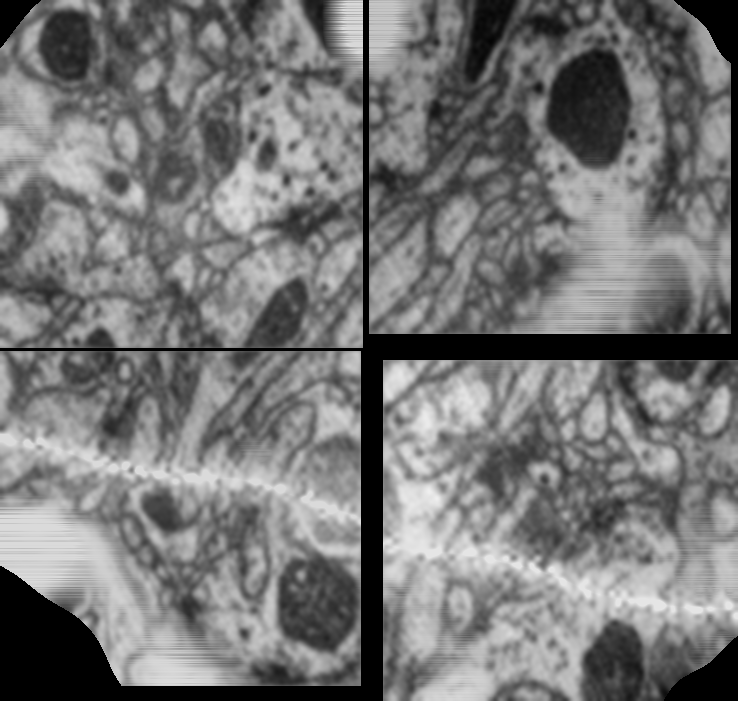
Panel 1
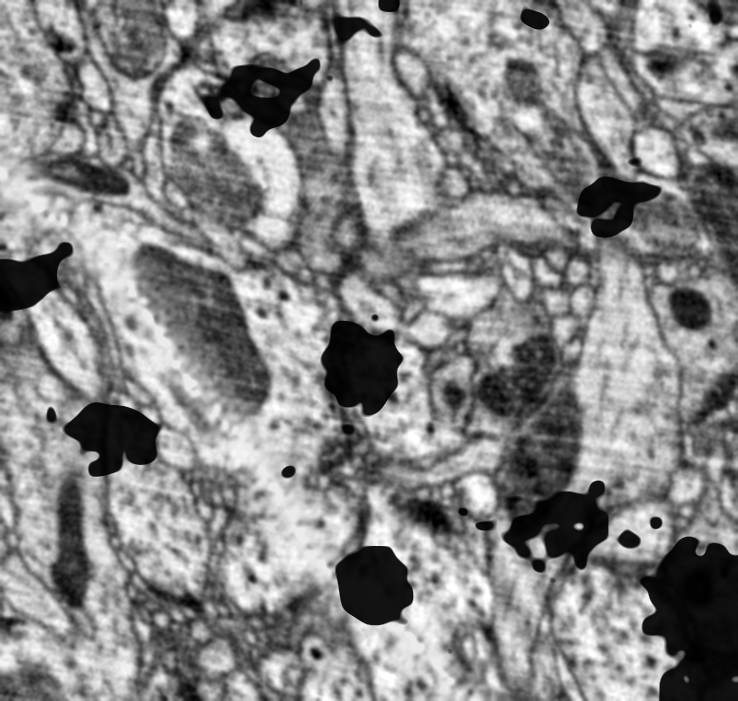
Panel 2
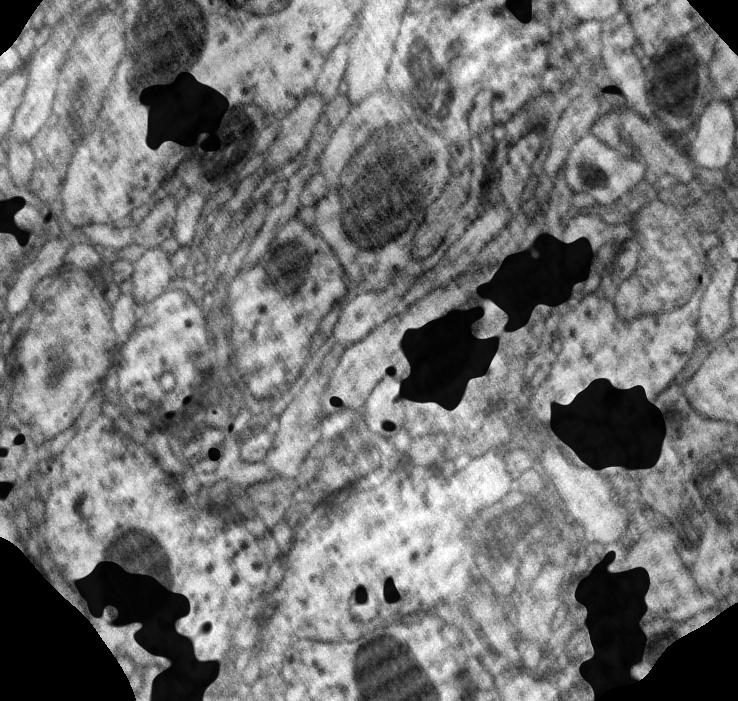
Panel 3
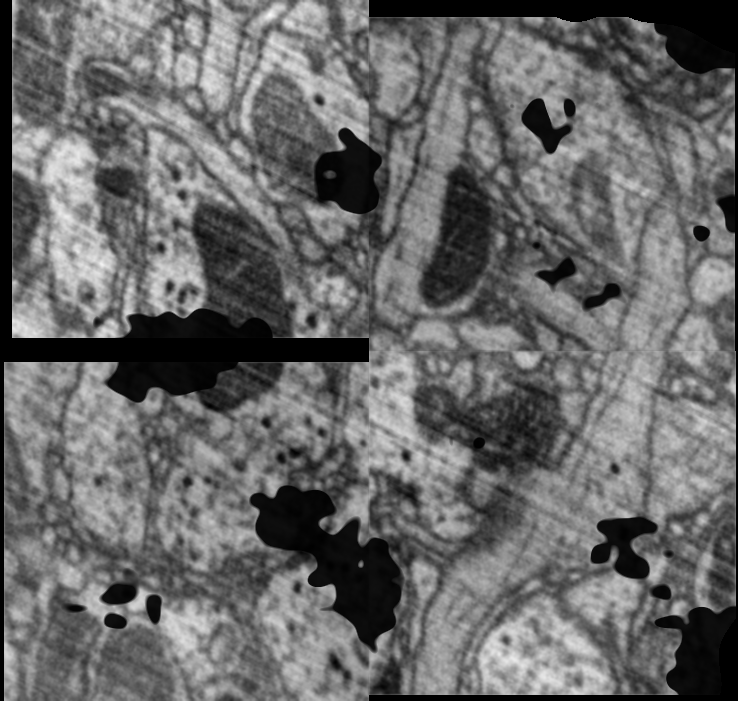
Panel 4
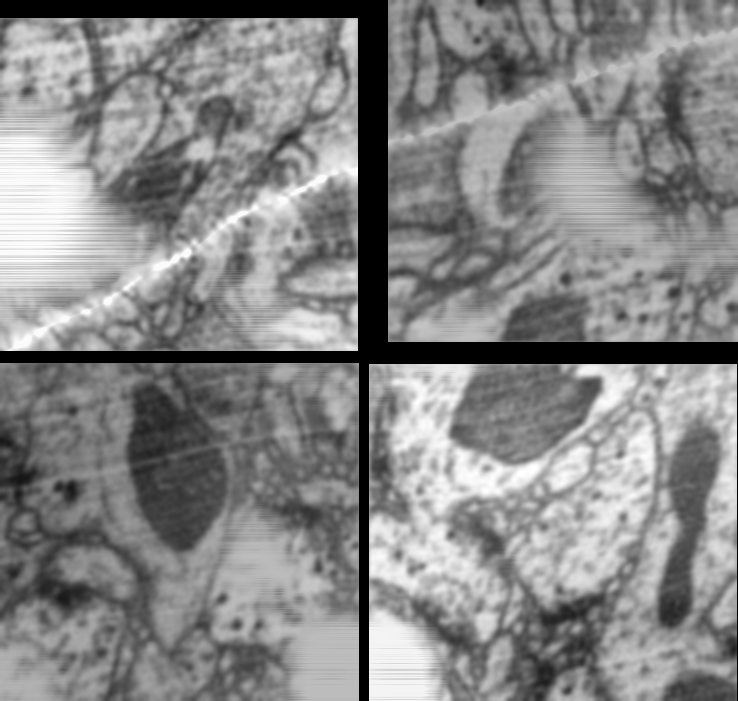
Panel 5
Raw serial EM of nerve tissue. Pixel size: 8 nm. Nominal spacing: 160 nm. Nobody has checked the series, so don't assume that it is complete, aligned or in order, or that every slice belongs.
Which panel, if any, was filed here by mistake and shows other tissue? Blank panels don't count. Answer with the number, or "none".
none

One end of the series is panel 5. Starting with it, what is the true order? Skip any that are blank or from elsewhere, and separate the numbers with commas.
5, 2, 4, 3, 1

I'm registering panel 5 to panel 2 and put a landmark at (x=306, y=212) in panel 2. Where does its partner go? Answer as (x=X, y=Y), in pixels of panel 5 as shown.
(x=438, y=221)

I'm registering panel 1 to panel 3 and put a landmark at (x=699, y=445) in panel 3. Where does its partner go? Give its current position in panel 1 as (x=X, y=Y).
(x=25, y=263)

